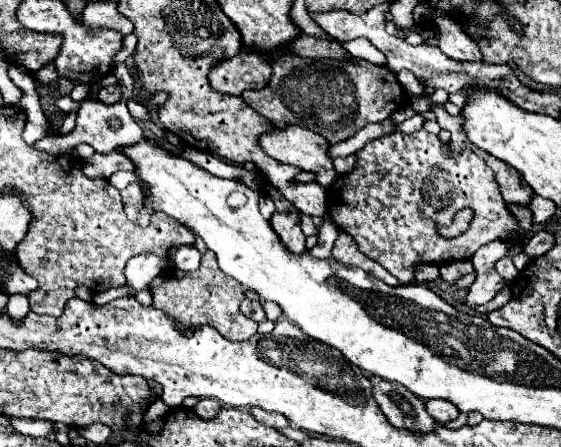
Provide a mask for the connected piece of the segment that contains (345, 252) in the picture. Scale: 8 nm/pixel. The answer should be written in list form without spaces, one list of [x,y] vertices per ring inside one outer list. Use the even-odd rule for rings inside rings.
[[[338,230],[338,238],[334,242],[334,250],[332,250],[332,258],[342,262],[342,264],[350,264],[350,266],[358,266],[368,274],[374,274],[376,278],[380,278],[382,282],[390,284],[390,286],[398,286],[398,278],[394,278],[388,270],[384,270],[378,262],[370,260],[368,256],[364,256],[358,250],[358,244],[354,242],[354,238],[350,234],[344,234],[344,230]]]

